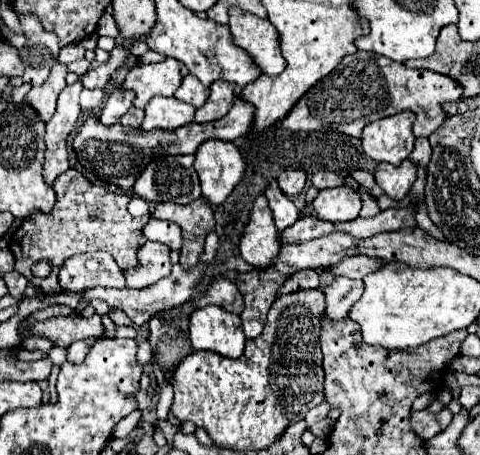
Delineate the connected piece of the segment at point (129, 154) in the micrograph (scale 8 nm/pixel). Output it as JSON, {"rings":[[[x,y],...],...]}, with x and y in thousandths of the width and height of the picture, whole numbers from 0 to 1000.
{"rings":[[[490,222],[481,244],[440,270],[394,270],[365,288],[298,288],[298,284],[265,284],[252,270],[219,279],[198,248],[185,248],[185,257],[165,275],[160,297],[152,301],[152,332],[160,341],[165,363],[173,363],[177,376],[194,376],[202,393],[231,402],[248,411],[252,420],[273,420],[281,393],[290,380],[315,358],[315,349],[331,341],[402,341],[410,323],[431,305],[465,305],[465,310],[490,310],[506,305],[527,270],[527,235],[506,222]]]}

